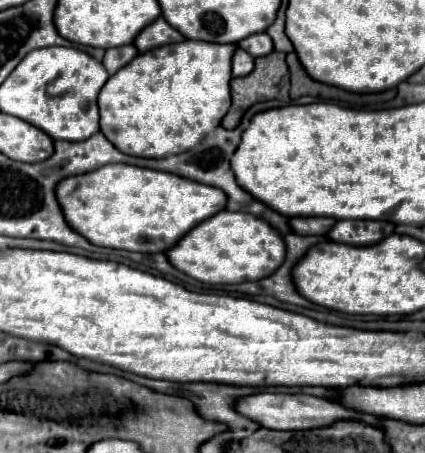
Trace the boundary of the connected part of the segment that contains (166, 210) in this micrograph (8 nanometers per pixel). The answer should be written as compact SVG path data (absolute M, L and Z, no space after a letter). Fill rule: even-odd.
M121 163L65 179L57 185L57 199L69 225L93 245L139 253L165 253L197 223L227 209L227 195L217 187Z

